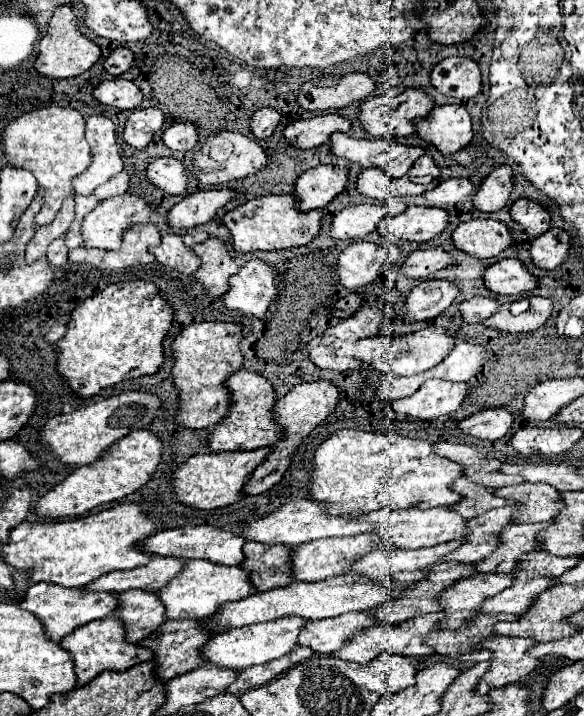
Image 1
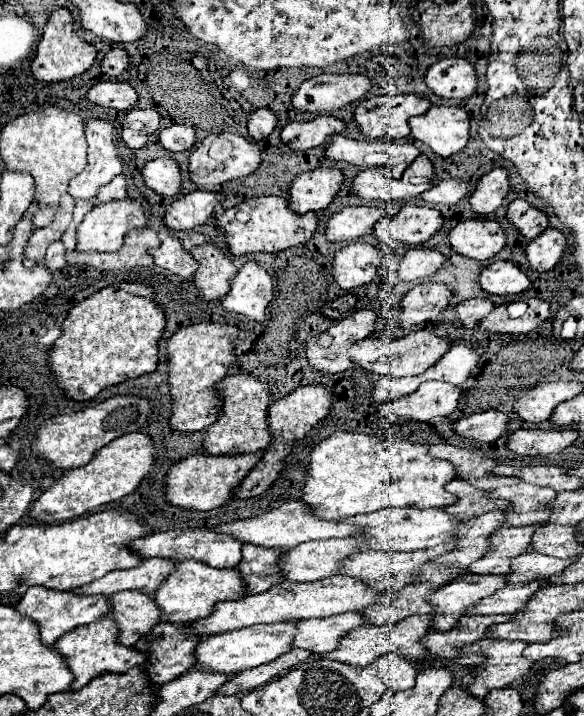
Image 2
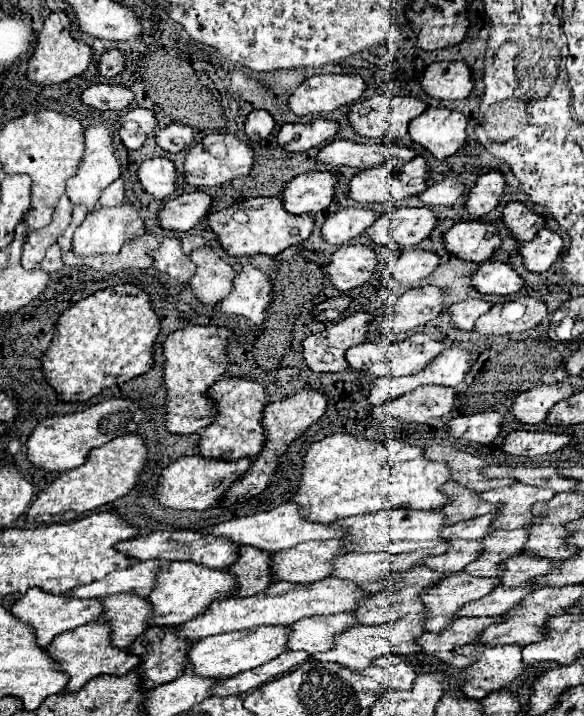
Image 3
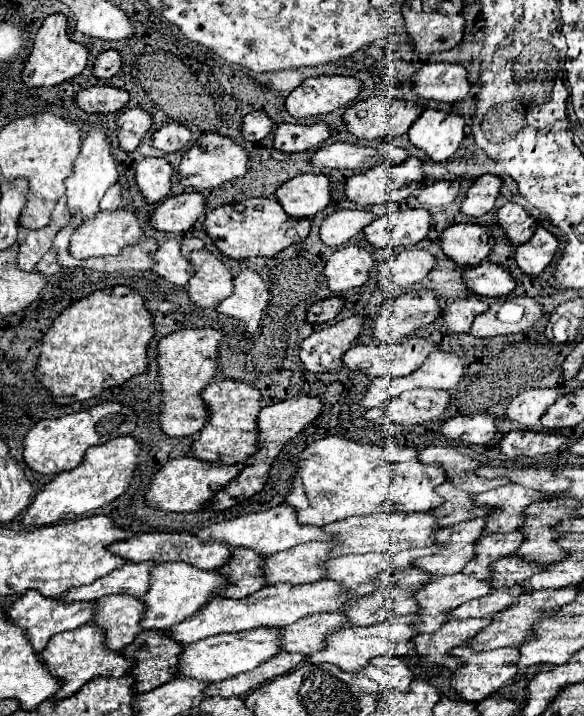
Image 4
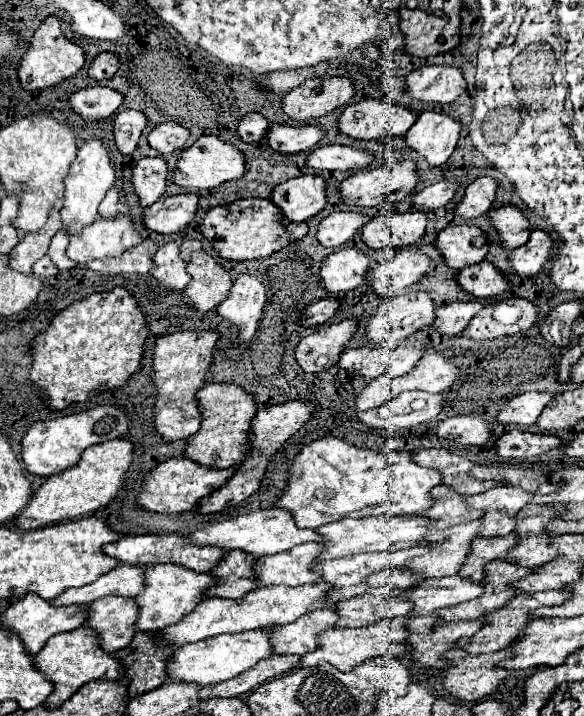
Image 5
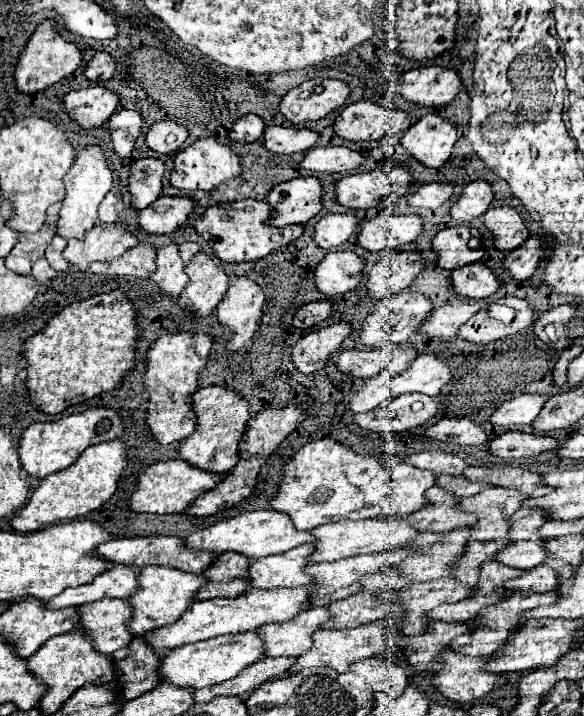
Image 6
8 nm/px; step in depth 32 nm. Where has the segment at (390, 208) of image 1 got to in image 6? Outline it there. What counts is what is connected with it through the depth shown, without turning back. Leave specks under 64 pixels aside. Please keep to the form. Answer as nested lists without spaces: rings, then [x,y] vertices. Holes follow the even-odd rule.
[[[326,214],[314,226],[314,242],[324,248],[332,250],[342,246],[360,226],[360,220],[352,214]]]

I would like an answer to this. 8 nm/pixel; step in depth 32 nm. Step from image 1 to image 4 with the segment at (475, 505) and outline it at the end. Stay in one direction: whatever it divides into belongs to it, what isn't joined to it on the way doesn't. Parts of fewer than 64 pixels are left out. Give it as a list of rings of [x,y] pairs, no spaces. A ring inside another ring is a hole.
[[[440,484],[436,488],[436,494],[442,496],[442,504],[432,508],[430,514],[438,520],[440,528],[448,528],[466,520],[474,520],[480,516],[486,516],[488,508],[476,508],[466,492],[460,492],[460,488],[454,488],[454,484]]]

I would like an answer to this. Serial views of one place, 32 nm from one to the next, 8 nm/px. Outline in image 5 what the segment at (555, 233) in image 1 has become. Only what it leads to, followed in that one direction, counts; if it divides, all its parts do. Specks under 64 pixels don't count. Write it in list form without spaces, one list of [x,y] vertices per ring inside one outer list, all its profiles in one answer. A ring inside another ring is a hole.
[[[534,230],[530,234],[530,240],[524,246],[510,252],[508,262],[518,276],[522,276],[522,278],[536,276],[540,272],[542,264],[550,260],[552,248],[554,248],[552,238],[542,230]]]

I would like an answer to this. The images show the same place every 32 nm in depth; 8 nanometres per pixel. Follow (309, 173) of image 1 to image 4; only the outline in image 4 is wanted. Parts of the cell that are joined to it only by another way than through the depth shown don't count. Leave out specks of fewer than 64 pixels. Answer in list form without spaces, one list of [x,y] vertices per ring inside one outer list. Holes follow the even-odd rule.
[[[300,174],[284,182],[274,198],[290,218],[312,218],[330,202],[330,180],[324,174]]]

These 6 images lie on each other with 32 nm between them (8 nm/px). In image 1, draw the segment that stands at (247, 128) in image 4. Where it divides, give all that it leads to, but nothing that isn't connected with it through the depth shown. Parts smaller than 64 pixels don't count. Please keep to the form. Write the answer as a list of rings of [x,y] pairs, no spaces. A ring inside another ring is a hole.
[[[260,108],[250,120],[250,132],[258,140],[268,138],[268,136],[272,136],[274,128],[278,126],[278,122],[280,122],[280,114],[274,108]]]

